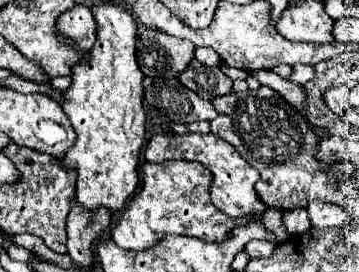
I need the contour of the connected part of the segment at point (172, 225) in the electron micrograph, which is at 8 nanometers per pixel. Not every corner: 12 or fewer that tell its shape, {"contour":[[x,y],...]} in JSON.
{"contour":[[197,162],[143,164],[113,242],[149,250],[167,234],[221,242],[249,218],[211,204]]}

